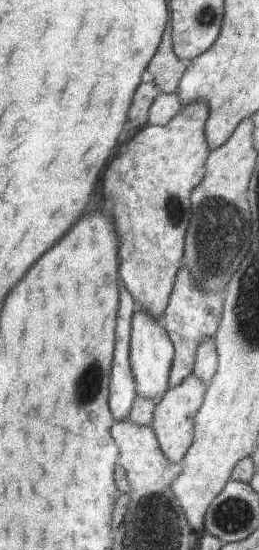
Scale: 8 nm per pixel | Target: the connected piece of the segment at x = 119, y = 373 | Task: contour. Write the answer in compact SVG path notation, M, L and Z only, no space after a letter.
M119 279L120 305L117 311L111 374L109 379L108 405L116 421L127 418L134 398L137 396L136 382L129 360L131 319L136 303L123 281Z

